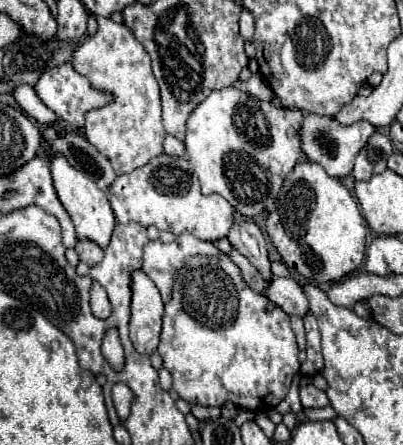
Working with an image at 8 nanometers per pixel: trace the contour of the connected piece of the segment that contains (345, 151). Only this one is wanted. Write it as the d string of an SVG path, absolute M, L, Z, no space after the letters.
M307 113L301 121L301 129L299 129L299 137L301 137L301 153L305 155L307 161L311 163L319 163L331 177L341 179L351 175L353 171L353 163L357 153L363 149L363 145L367 143L367 139L371 137L371 133L375 131L375 127L367 121L357 121L353 125L341 125L335 117L329 115L317 115L317 113Z

